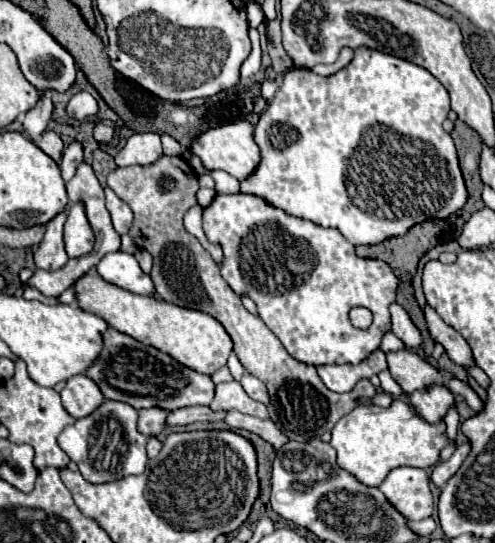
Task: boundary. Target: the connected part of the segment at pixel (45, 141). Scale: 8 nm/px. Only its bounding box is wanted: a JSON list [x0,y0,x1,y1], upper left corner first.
[38,131,64,162]

